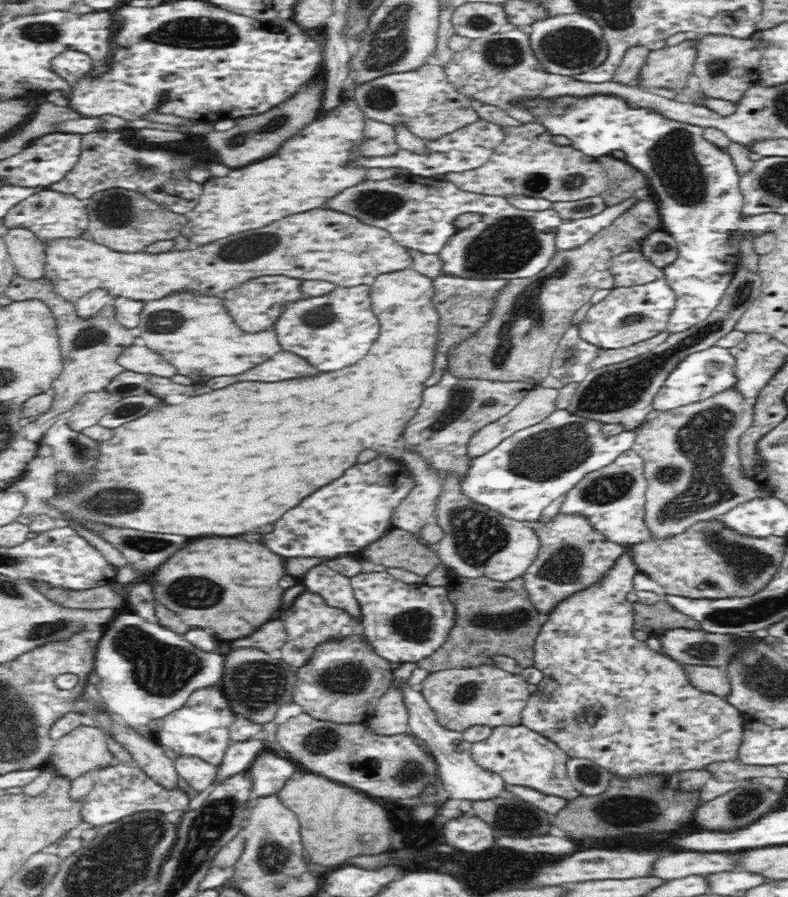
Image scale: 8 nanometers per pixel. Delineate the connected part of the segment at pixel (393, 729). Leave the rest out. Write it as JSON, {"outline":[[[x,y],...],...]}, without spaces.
{"outline":[[[411,662],[399,663],[394,667],[393,682],[377,702],[376,714],[367,720],[374,733],[393,735],[408,732],[409,714],[407,703],[404,702],[404,689],[416,668],[418,664]]]}

